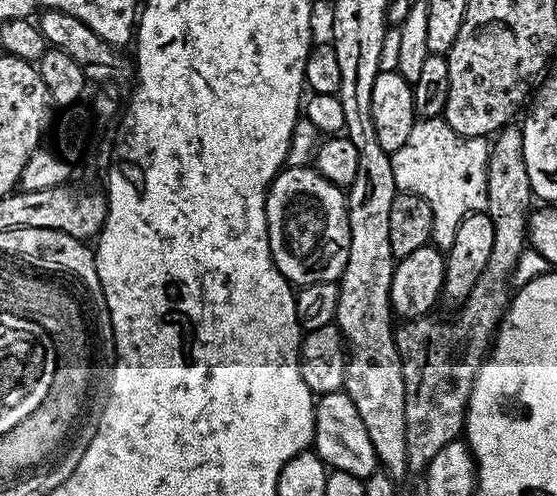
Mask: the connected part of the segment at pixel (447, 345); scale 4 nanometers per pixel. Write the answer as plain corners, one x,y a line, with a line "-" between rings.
509,123
493,134
490,141
490,158
486,160
486,194
488,203
485,212
489,213
494,228
494,246
488,259
488,267
476,279
476,285
468,295
468,299
461,302
454,322
437,321
434,315
406,319
397,326
394,342
400,351
402,360
402,374
404,375
404,419
407,427
407,463
411,474
425,474
426,465
448,443
459,440
463,436
466,423
466,404
474,386
476,375
480,371
483,361
486,360
502,321
502,314
506,312
508,292
506,281
511,280
512,274
518,268
524,250
528,245
528,214
531,212
532,190
528,179
528,167
524,163
524,139
522,126
518,123

